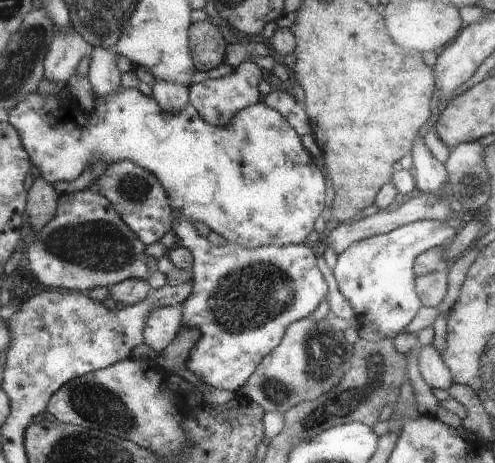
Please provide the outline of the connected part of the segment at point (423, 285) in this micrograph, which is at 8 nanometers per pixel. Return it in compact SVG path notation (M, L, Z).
M449 267L435 270L428 275L418 275L415 288L424 307L437 308L448 292Z

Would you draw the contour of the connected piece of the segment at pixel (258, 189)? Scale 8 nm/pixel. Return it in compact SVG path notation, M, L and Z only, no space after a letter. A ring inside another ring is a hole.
M123 87L118 93L115 93L108 99L97 96L97 107L92 114L85 112L84 108L77 104L75 97L61 98L59 95L62 95L62 92L56 96L46 96L39 93L32 94L18 108L10 111L11 120L9 121L22 134L24 145L34 164L40 168L42 176L51 184L60 181L74 182L78 180L84 172L88 172L88 164L92 164L96 158L105 158L109 165L119 161L132 160L143 168L150 169L151 172L154 172L160 178L160 181L163 182L163 186L169 193L173 208L180 209L192 223L203 222L210 227L211 231L215 231L225 237L229 243L237 243L250 249L269 245L283 246L291 243L294 245L307 244L308 236L312 236L312 232L316 232L316 224L320 224L320 217L324 216L324 212L328 212L328 172L324 172L324 168L320 168L320 160L317 160L316 156L312 156L312 152L308 152L308 148L304 148L304 136L296 134L295 129L282 113L263 104L262 101L260 104L244 108L243 111L234 116L230 125L215 126L209 124L203 118L203 114L192 104L178 115L168 113L161 108L154 96L146 96L138 88L128 89Z

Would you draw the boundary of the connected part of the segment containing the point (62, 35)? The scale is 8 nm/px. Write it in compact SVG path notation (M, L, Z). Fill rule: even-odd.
M74 26L70 31L58 30L46 60L47 79L67 85L86 56L93 59L95 47Z

